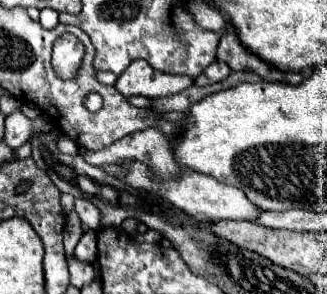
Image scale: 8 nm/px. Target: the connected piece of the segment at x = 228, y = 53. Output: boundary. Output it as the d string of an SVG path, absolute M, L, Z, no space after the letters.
M227 32L221 36L221 42L217 47L216 59L229 64L231 70L249 70L259 74L265 82L285 82L285 84L297 84L299 82L299 74L289 74L289 72L281 72L273 66L269 66L267 62L259 60L255 54L247 52L241 42L237 40L235 32Z

